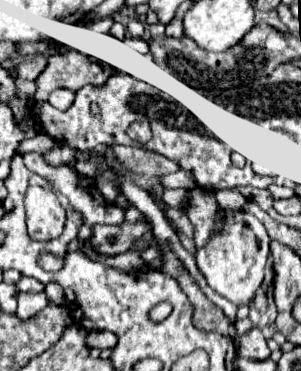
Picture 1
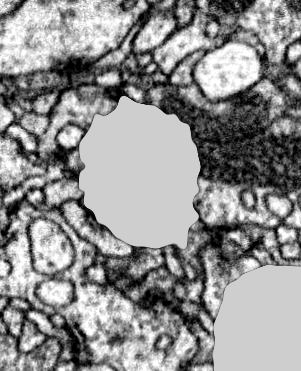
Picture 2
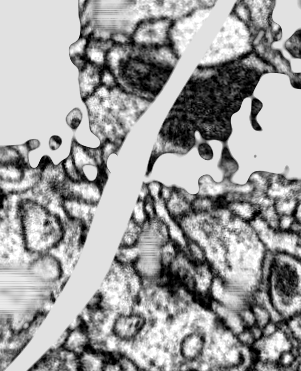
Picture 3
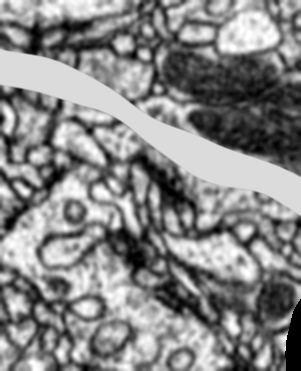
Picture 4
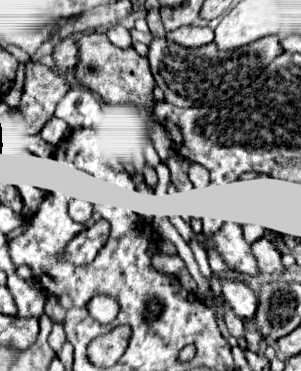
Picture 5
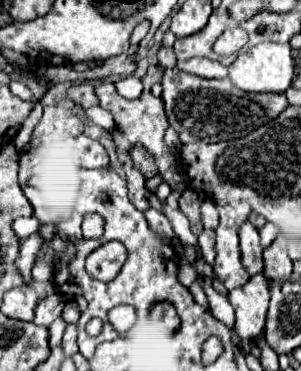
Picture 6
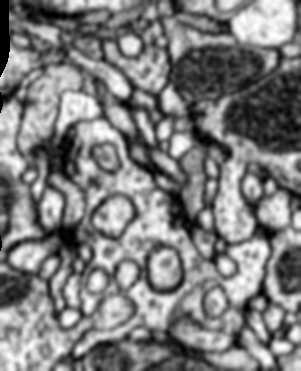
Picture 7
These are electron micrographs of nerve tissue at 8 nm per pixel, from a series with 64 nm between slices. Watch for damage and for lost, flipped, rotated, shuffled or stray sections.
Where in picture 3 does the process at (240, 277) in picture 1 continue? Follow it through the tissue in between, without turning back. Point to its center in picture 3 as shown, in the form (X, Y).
(233, 251)

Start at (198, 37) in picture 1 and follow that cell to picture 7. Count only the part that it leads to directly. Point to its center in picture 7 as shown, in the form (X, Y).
(271, 21)

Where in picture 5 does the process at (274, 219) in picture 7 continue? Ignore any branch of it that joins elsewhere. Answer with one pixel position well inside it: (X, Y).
(268, 257)

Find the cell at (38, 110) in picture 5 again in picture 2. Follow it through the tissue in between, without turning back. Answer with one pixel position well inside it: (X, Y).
(36, 124)

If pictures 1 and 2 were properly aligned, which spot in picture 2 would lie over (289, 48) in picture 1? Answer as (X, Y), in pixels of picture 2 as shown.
(292, 105)

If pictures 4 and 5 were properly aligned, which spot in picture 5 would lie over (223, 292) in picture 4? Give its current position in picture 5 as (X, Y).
(230, 290)

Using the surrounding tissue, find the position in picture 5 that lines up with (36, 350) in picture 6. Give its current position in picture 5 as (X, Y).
(23, 339)

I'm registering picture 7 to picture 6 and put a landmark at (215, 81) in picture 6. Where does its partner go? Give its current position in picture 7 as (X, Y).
(217, 35)

